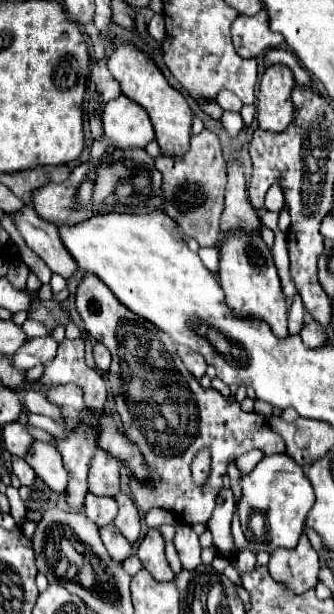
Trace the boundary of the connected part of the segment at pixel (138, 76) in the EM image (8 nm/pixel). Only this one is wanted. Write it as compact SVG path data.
M121 44L121 46L113 48L113 52L109 56L109 70L111 70L113 78L119 82L121 92L147 110L147 114L153 122L153 128L155 128L155 138L159 142L161 154L163 156L183 156L187 152L187 146L191 140L191 120L193 120L193 112L191 112L185 96L181 92L177 92L175 88L171 88L167 84L165 76L161 74L161 70L143 52L139 52L131 44Z

